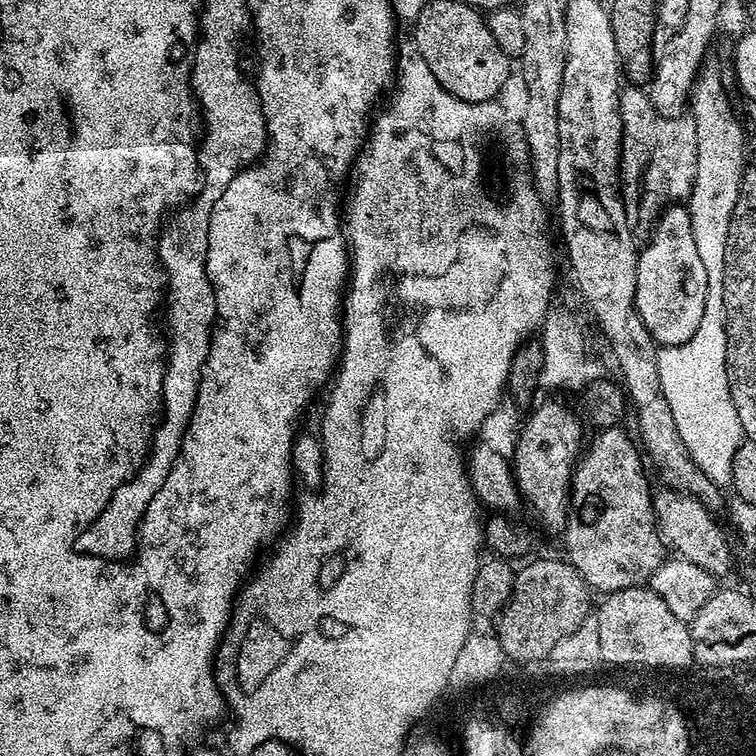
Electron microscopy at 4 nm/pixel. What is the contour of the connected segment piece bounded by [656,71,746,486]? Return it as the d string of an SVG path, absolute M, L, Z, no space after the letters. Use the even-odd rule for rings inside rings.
M705 71L696 81L690 99L690 114L696 119L698 130L698 174L692 187L692 195L686 201L686 207L692 219L692 229L698 238L716 236L713 240L704 240L698 246L698 255L702 257L702 266L706 266L706 310L702 314L702 322L698 330L685 344L661 347L656 354L658 374L662 382L662 394L666 394L666 402L670 406L670 414L674 414L674 422L678 426L678 434L682 434L682 442L686 442L686 450L694 458L694 462L718 486L732 483L732 463L742 439L742 429L738 410L734 410L734 402L728 389L728 367L726 366L726 334L724 333L724 295L722 294L722 274L724 273L724 236L730 226L730 214L734 210L734 202L740 193L740 178L746 171L744 164L744 128L724 93L724 84L716 72Z

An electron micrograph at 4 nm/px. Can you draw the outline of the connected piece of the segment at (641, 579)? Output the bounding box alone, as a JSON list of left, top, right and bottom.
[562,426,666,594]

